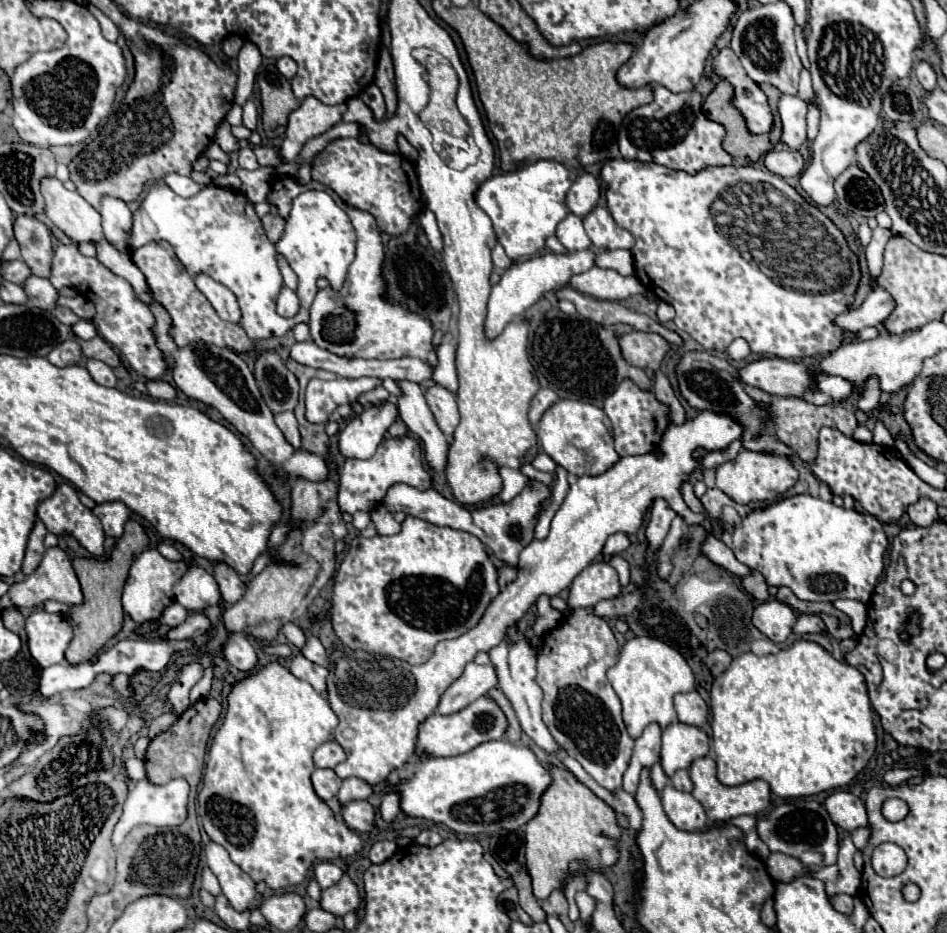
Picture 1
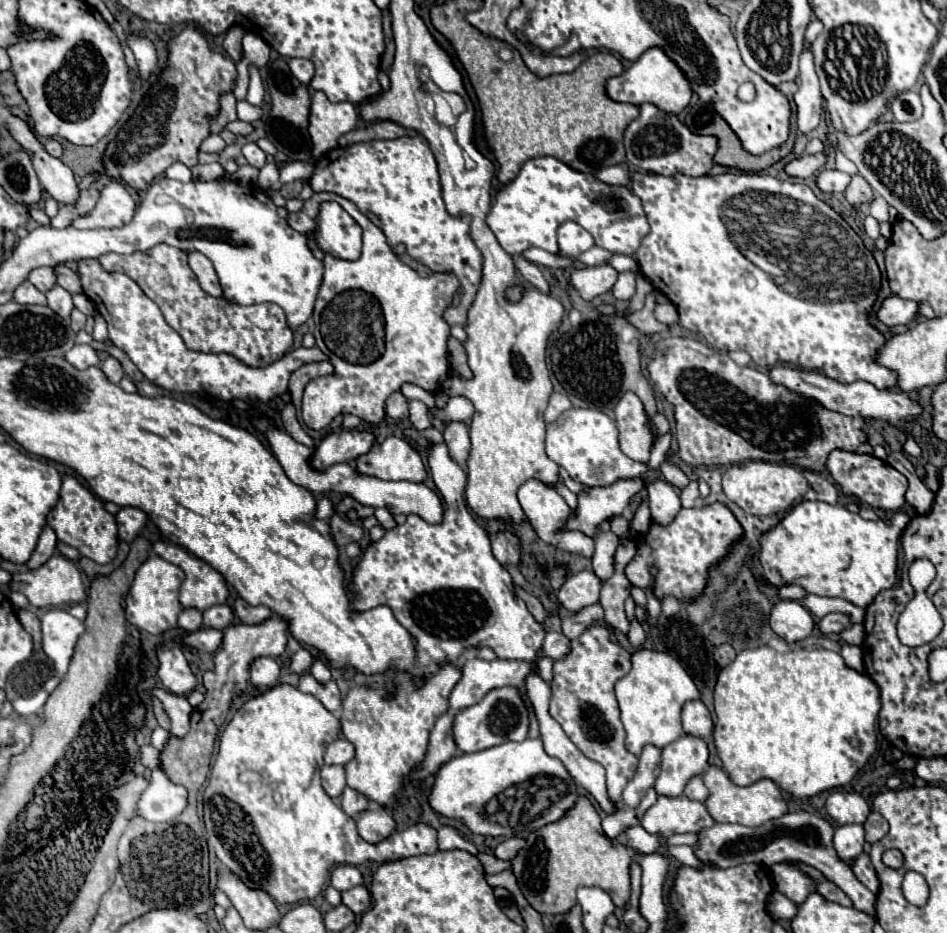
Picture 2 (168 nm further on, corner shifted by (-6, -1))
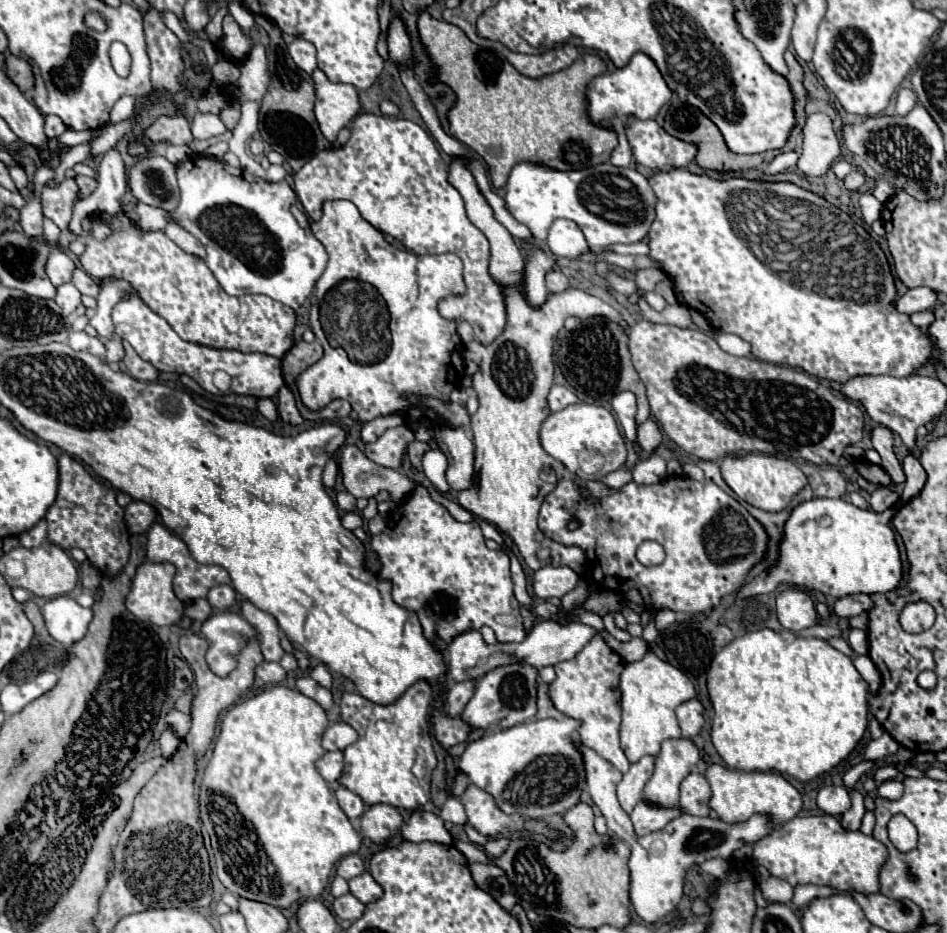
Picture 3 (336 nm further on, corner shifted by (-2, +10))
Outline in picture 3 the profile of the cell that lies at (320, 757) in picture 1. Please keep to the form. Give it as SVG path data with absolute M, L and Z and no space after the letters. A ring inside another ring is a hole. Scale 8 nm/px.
M336 722L326 728L322 736L322 748L324 750L344 750L356 740L358 740L358 734L352 726L348 726L346 722Z

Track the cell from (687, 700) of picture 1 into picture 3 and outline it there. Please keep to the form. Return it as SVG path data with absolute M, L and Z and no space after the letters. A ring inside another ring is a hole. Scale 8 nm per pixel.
M696 698L686 700L676 708L676 718L680 724L682 736L694 738L704 726L704 708Z

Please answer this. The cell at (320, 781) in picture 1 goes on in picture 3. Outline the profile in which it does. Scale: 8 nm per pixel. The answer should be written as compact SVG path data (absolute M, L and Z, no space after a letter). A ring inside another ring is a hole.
M326 752L318 762L316 762L318 772L322 774L322 778L326 782L336 782L342 776L344 770L344 760L342 760L342 752Z

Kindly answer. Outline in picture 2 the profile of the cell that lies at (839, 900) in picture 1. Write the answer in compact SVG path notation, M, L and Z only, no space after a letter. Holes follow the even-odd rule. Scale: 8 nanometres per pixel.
M822 881L822 883L818 883L818 893L820 893L824 899L836 901L836 903L840 903L840 905L844 905L844 907L850 907L850 905L852 905L852 901L848 899L848 895L846 895L842 889L838 889L832 881Z

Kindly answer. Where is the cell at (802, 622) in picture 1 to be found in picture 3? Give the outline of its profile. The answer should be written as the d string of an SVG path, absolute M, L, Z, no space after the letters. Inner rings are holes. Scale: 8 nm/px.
M850 594L850 596L838 598L834 602L832 610L840 618L852 618L852 616L858 616L862 612L868 612L870 606L872 606L872 602L870 602L868 594Z

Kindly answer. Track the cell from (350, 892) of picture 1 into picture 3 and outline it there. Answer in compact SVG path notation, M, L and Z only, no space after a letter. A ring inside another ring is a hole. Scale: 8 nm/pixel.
M368 872L352 878L352 880L348 882L348 886L350 886L350 892L352 892L362 904L374 902L374 900L378 900L378 898L382 896L382 888L374 882L374 878L372 878Z

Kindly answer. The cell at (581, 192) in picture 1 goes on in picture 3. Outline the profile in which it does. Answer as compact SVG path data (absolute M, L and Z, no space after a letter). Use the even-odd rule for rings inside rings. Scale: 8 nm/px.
M636 52L626 66L616 68L614 72L606 72L606 74L596 76L588 84L586 96L588 96L590 120L594 124L600 124L600 126L612 126L618 132L620 144L618 144L618 148L614 148L612 164L628 168L630 162L632 162L632 152L630 152L630 146L628 146L626 136L624 136L624 122L622 122L622 118L628 116L628 114L636 116L636 118L642 118L642 120L654 118L658 114L658 110L664 104L670 102L672 90L668 88L666 80L662 78L656 62L648 54L644 54L644 52Z

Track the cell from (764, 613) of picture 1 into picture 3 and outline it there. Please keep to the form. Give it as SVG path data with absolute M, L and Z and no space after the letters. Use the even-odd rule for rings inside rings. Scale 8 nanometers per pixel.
M796 588L784 590L776 596L776 614L780 624L792 632L800 632L818 622L812 598Z

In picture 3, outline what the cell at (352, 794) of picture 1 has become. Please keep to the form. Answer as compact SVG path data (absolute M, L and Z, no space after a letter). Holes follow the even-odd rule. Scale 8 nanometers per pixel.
M338 786L336 798L338 798L338 804L340 804L340 808L346 812L348 818L358 818L358 816L362 816L362 812L366 810L366 804L362 802L362 798L360 798L358 794L350 792L350 790L344 788L344 786Z

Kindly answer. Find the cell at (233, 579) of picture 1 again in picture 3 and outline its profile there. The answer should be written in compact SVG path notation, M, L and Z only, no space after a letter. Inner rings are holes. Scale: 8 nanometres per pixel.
M244 600L240 604L240 610L242 610L242 616L246 618L248 624L252 624L258 634L260 634L260 642L262 642L262 654L264 654L264 660L272 660L272 662L278 662L284 654L282 646L280 646L280 628L278 628L278 622L272 614L256 608L252 602Z

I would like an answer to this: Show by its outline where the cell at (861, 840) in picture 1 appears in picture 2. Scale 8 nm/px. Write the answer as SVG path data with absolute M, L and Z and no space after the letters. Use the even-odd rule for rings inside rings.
M876 811L870 813L870 817L864 823L864 829L866 829L866 841L868 843L876 843L878 839L882 839L888 833L886 819L880 813L876 813Z

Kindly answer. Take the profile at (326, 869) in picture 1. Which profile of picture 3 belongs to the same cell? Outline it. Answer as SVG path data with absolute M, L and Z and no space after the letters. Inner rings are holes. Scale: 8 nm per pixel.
M348 854L348 856L344 856L344 858L338 862L338 866L336 866L336 874L342 876L344 880L350 880L350 878L362 874L364 870L366 870L366 868L364 868L364 862L360 860L358 854Z

